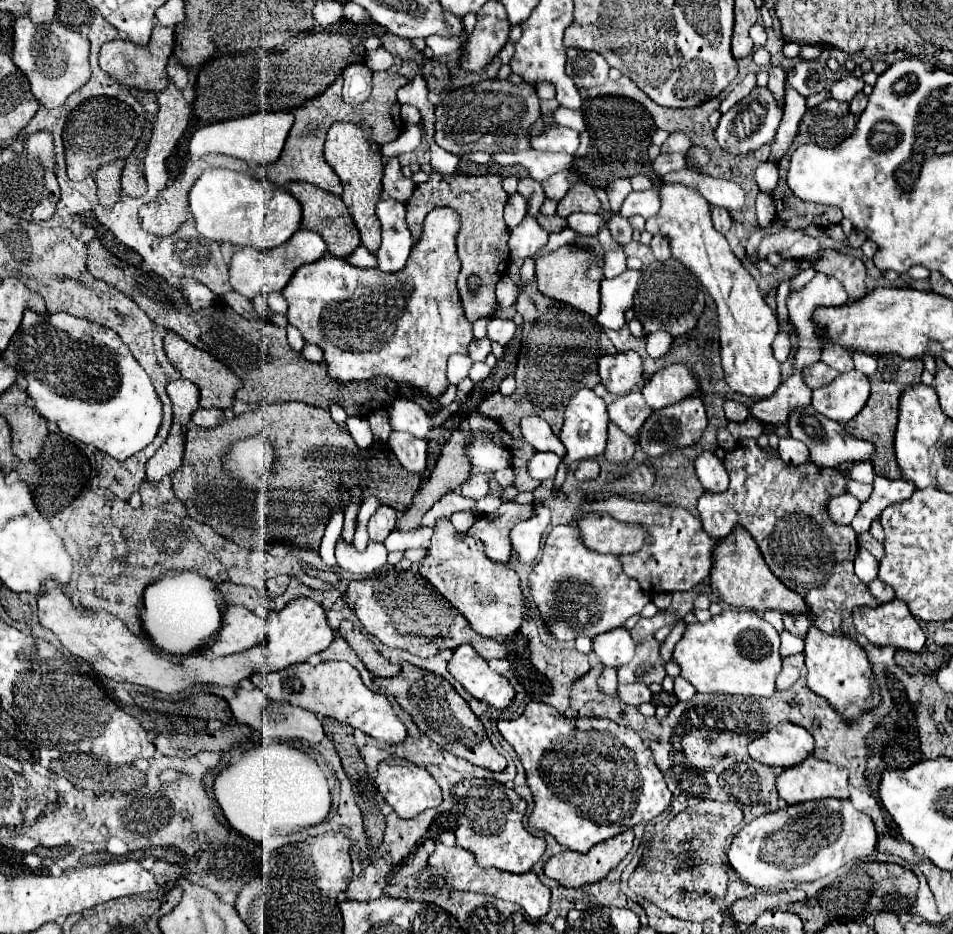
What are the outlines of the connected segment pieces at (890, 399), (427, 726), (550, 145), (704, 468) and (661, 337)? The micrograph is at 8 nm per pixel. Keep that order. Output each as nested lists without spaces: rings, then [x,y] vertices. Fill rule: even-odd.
[[[896,353],[892,355],[880,355],[878,357],[878,371],[870,377],[870,399],[866,403],[866,407],[852,419],[846,423],[846,431],[852,437],[858,439],[866,439],[870,443],[874,443],[876,453],[874,453],[874,473],[880,477],[888,477],[888,479],[900,479],[900,467],[896,463],[896,455],[894,455],[894,433],[896,433],[896,423],[898,423],[898,401],[900,395],[904,393],[906,387],[916,385],[920,381],[922,375],[922,361],[920,359],[902,359],[896,357]]]
[[[404,661],[400,675],[390,677],[390,679],[374,677],[374,683],[376,683],[376,687],[386,689],[390,695],[394,695],[398,705],[402,705],[402,709],[406,713],[410,713],[410,717],[414,719],[418,729],[426,737],[430,737],[434,743],[444,747],[446,751],[454,753],[460,759],[470,761],[472,765],[488,769],[488,771],[506,769],[506,759],[492,747],[482,721],[472,713],[468,703],[456,693],[456,689],[444,677],[418,669]]]
[[[557,125],[550,129],[545,127],[544,132],[539,136],[528,134],[531,148],[547,152],[564,152],[574,155],[574,151],[580,145],[580,133],[578,131]]]
[[[710,451],[700,453],[700,457],[696,459],[696,475],[704,491],[722,493],[724,489],[728,489],[728,473],[724,469],[724,463]]]
[[[654,331],[646,337],[646,351],[648,351],[648,357],[652,359],[660,359],[668,353],[670,345],[672,345],[674,337],[670,333],[664,333],[664,331]]]

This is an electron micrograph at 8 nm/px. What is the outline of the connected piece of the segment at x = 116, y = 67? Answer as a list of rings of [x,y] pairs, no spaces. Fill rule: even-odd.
[[[156,25],[152,31],[152,39],[146,47],[138,47],[136,43],[122,39],[104,43],[100,49],[100,67],[126,87],[136,87],[144,91],[164,91],[168,85],[166,65],[172,55],[172,49],[174,49],[174,31],[170,27]]]

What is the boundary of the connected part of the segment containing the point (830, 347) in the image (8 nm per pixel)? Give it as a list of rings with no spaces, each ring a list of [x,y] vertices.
[[[826,343],[824,351],[822,351],[822,363],[838,369],[840,373],[844,371],[852,371],[854,363],[852,363],[852,355],[848,349],[836,345],[836,343]]]

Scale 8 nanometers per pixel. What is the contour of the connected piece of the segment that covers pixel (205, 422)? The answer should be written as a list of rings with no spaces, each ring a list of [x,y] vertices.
[[[196,409],[192,413],[192,423],[202,427],[202,429],[208,429],[208,427],[216,427],[224,421],[224,413],[220,409]]]

